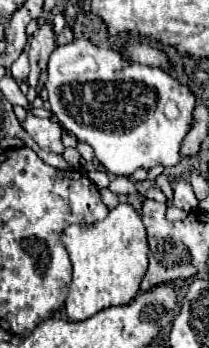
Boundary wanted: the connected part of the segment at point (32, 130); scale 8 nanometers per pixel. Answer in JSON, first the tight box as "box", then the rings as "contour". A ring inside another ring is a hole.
{"box":[21,115,65,155],"contour":[[[29,115],[21,125],[41,149],[59,155],[63,153],[65,147],[61,143],[61,127],[55,119],[39,119],[35,115]]]}

